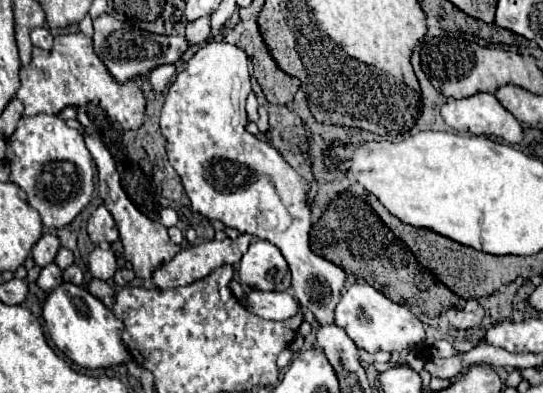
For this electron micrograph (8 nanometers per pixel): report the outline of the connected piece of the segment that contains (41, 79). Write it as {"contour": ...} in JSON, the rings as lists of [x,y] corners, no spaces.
{"contour":[[[64,33],[54,39],[50,51],[34,49],[30,67],[20,71],[20,89],[16,99],[24,103],[24,115],[58,115],[66,107],[82,107],[86,103],[98,103],[106,115],[120,123],[124,129],[138,131],[146,119],[146,95],[138,85],[138,79],[118,83],[100,57],[94,53],[92,39],[84,33]]]}

